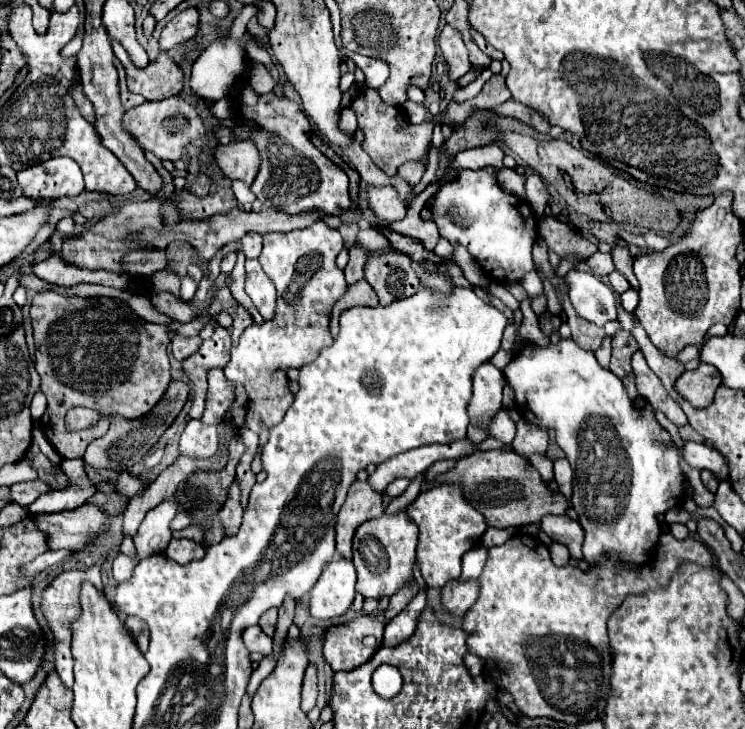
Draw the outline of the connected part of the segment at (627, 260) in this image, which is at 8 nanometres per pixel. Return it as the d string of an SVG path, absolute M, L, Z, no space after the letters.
M614 247L614 249L612 249L612 259L614 259L616 269L628 279L628 283L630 283L634 289L638 289L638 279L636 279L634 271L632 271L632 261L634 261L634 257L630 255L628 247Z

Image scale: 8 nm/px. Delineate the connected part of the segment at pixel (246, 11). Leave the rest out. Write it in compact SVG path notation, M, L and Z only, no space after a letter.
M253 4L244 5L240 9L240 13L234 17L234 23L232 23L232 31L230 31L230 37L222 43L222 41L216 41L212 45L208 45L200 57L194 61L192 65L192 77L190 77L190 89L192 93L196 93L198 97L202 99L208 99L208 101L220 101L222 97L228 95L228 89L230 85L236 81L236 77L244 71L244 53L240 51L240 39L246 31L246 25L253 16L256 16L258 10Z

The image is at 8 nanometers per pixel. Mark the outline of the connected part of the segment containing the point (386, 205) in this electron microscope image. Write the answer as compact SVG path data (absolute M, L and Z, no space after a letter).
M368 185L368 203L378 221L390 223L390 221L400 221L406 217L406 205L402 203L398 189L388 185L388 187L376 187Z

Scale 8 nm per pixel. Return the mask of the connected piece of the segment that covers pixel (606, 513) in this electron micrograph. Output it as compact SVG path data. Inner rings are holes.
M560 339L556 345L550 343L548 347L526 343L526 347L520 349L504 367L504 377L508 385L514 387L516 409L524 415L522 419L526 419L526 415L534 415L538 421L532 423L554 431L558 447L566 453L566 459L572 465L576 487L570 503L586 533L582 551L588 563L598 565L604 559L620 559L630 565L642 565L648 559L648 551L660 537L658 515L676 507L678 497L684 493L682 483L686 483L686 475L680 461L686 461L694 469L710 469L722 479L728 473L724 457L720 457L714 447L694 441L686 441L678 447L670 433L660 427L654 411L638 411L628 397L624 383L610 369L602 367L592 351L578 347L572 339Z

